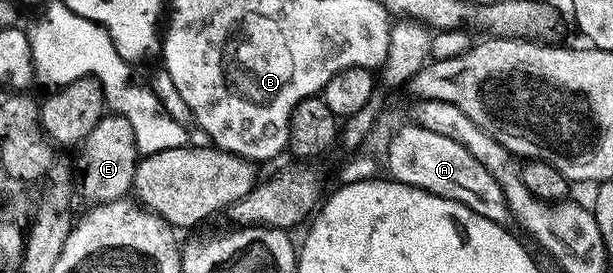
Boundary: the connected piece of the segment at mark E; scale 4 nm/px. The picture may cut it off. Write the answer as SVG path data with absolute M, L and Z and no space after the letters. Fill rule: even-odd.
M107 114L96 122L92 134L82 141L82 172L80 168L80 192L94 204L107 204L131 195L136 166L140 153L136 146L136 134L132 134L132 122L123 116Z

